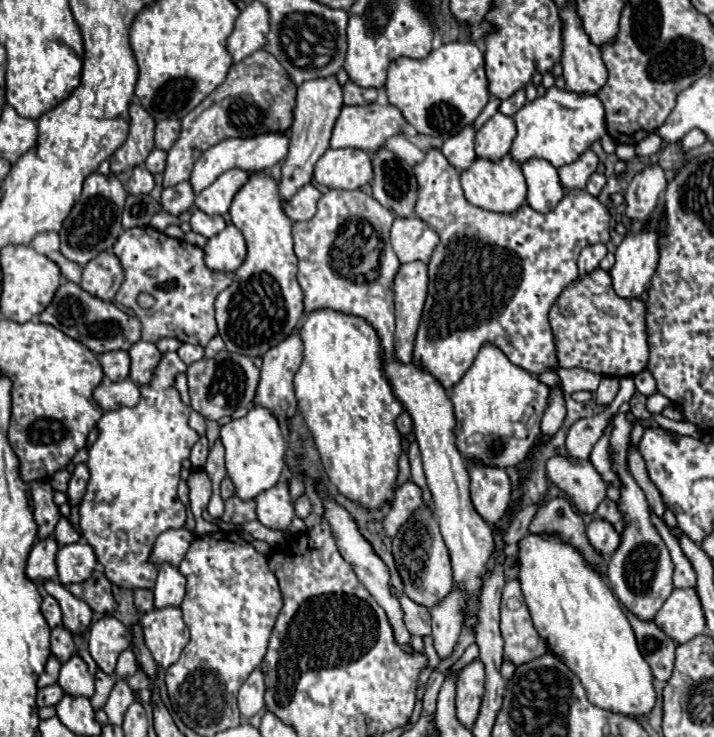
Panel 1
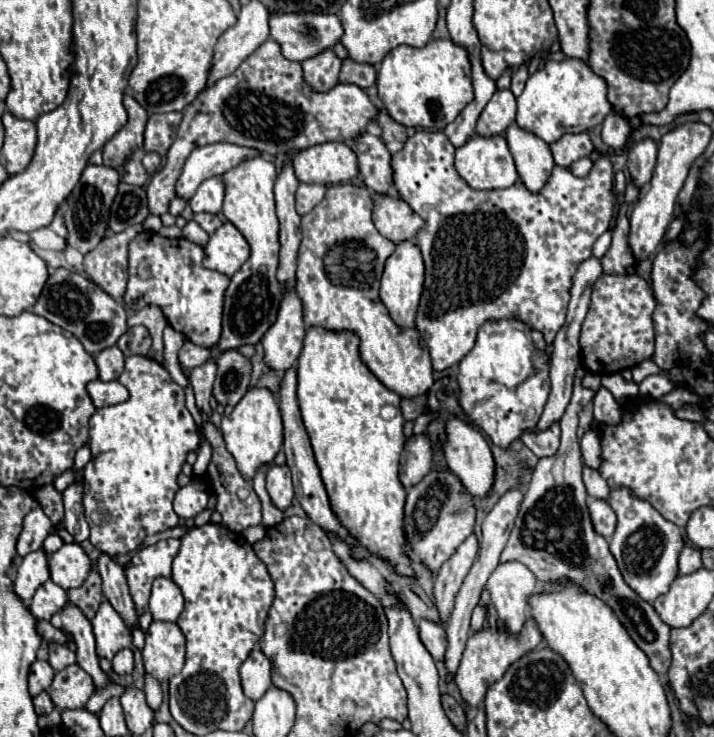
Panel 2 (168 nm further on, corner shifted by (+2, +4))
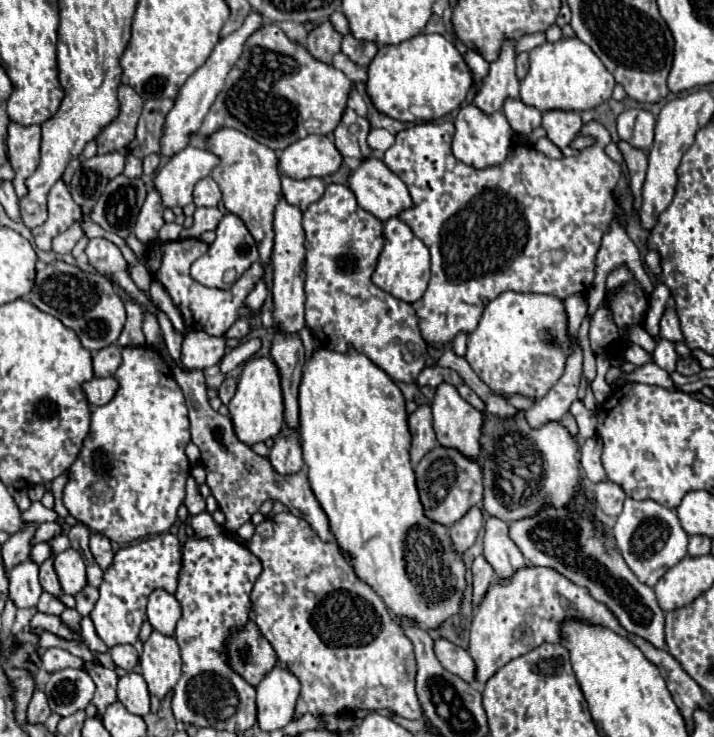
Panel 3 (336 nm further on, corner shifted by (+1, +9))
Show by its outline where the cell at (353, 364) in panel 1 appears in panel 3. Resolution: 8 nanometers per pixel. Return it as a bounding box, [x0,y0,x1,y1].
[300,346,466,628]

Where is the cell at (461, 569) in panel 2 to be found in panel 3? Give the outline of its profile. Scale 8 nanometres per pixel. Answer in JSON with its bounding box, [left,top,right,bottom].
[448,506,482,554]

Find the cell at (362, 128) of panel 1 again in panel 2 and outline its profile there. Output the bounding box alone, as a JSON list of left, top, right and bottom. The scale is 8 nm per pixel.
[147,39,377,217]

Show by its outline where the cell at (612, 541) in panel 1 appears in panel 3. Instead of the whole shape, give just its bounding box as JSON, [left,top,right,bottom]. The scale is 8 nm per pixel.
[594,482,624,516]

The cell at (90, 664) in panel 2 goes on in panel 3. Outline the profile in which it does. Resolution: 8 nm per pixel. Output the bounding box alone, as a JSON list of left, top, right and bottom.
[86,662,118,718]

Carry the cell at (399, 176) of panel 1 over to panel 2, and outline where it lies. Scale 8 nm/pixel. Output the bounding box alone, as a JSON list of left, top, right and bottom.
[357,133,393,193]

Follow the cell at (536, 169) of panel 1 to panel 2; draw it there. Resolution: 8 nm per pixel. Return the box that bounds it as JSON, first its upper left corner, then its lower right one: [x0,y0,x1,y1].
[505,123,555,193]

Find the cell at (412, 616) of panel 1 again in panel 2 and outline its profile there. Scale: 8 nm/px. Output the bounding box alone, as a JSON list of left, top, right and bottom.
[419,619,447,661]

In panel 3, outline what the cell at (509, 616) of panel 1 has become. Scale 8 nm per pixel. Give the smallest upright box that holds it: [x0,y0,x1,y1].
[484,518,526,584]

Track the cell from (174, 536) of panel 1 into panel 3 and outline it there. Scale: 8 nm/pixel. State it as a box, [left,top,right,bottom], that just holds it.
[90,532,180,648]

